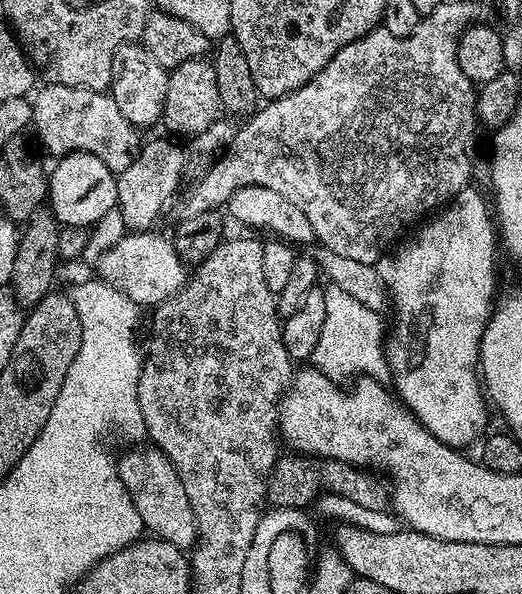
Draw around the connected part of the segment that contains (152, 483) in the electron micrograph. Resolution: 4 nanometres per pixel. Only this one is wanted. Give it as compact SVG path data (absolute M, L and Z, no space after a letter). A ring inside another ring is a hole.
M150 445L145 447L146 449L136 449L119 458L119 479L130 493L135 511L143 521L145 530L159 539L170 541L183 551L187 550L197 540L196 522L182 481L179 480L177 470L165 454Z

